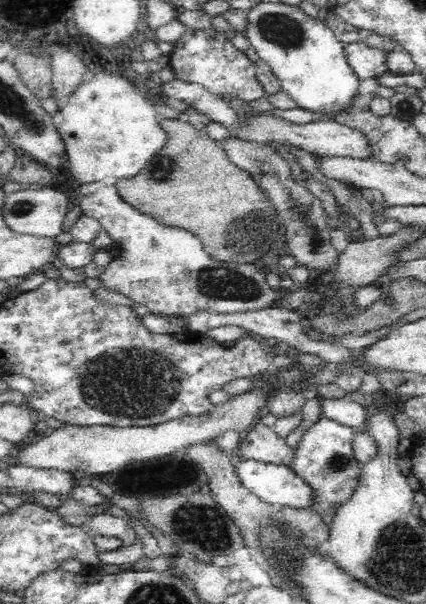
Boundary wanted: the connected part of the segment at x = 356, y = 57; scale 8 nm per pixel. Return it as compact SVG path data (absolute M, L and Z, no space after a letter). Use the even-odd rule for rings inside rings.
M363 43L345 44L344 51L355 75L360 81L385 75L389 70L388 55L379 49L368 47Z

